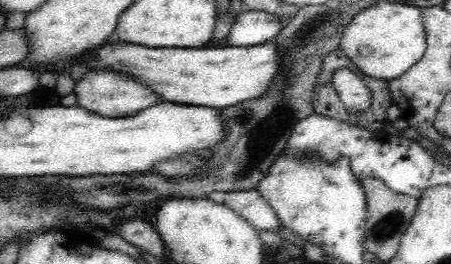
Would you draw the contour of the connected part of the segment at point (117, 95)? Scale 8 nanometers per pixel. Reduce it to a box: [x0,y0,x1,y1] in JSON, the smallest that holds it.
[73,69,159,118]

